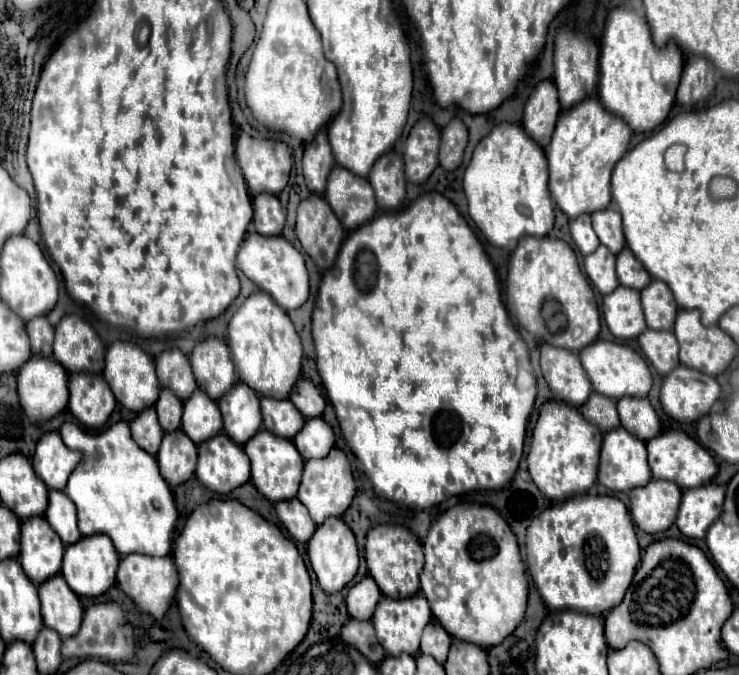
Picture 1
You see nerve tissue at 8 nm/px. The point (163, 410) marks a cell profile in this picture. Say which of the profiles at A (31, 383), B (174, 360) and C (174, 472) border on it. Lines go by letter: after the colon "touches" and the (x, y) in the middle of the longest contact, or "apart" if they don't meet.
A: apart
B: touches (174, 392)
C: touches (171, 431)

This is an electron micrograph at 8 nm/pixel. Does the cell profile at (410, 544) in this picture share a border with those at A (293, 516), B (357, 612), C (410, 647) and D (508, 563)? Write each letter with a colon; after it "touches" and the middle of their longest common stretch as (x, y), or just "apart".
A: apart
B: touches (376, 583)
C: touches (399, 597)
D: touches (423, 565)

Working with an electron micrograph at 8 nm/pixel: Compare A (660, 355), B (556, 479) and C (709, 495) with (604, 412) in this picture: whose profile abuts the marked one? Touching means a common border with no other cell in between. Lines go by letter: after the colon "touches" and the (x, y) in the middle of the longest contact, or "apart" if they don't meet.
A: apart
B: touches (589, 420)
C: apart

